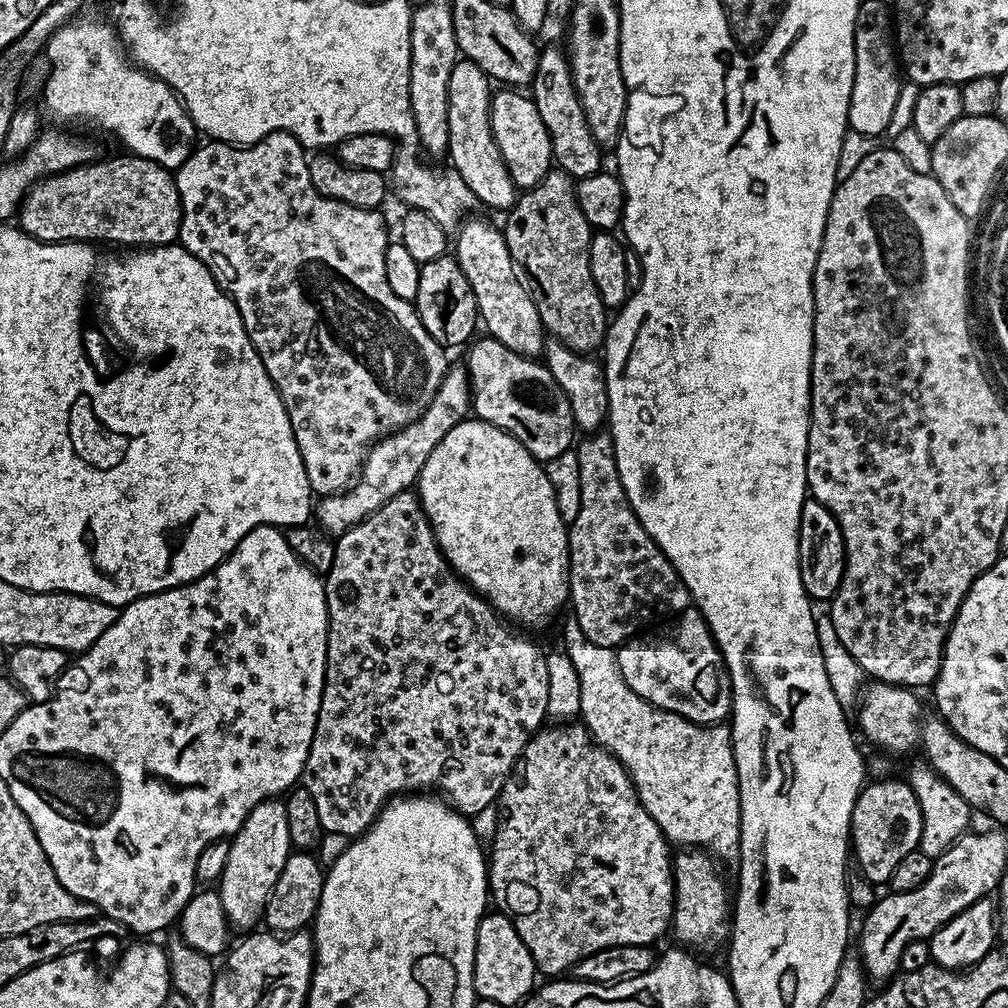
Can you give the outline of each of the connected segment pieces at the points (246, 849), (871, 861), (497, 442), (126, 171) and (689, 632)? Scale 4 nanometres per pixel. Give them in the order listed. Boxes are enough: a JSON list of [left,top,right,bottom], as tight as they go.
[[218,798,291,930],[850,779,922,885],[414,418,569,628],[18,154,182,250],[614,606,732,724]]

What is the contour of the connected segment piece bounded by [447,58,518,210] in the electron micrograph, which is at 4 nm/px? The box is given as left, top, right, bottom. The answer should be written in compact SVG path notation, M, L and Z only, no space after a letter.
M457 59L456 65L450 70L450 142L447 159L452 160L451 167L462 178L462 182L470 186L481 205L507 210L516 203L518 189L510 178L510 170L498 150L492 133L493 95L494 88L488 75L474 62Z

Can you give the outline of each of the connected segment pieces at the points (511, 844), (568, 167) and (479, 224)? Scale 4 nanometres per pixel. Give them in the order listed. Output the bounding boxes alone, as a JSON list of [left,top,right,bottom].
[[488,722,676,978],[530,48,602,178],[454,219,546,357]]

